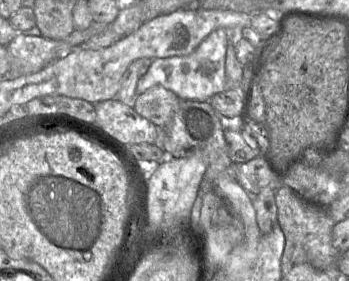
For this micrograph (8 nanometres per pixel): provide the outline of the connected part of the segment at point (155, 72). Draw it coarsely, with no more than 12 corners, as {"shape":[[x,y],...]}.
{"shape":[[211,32],[189,55],[153,59],[137,95],[160,85],[180,100],[228,88],[230,33]]}

